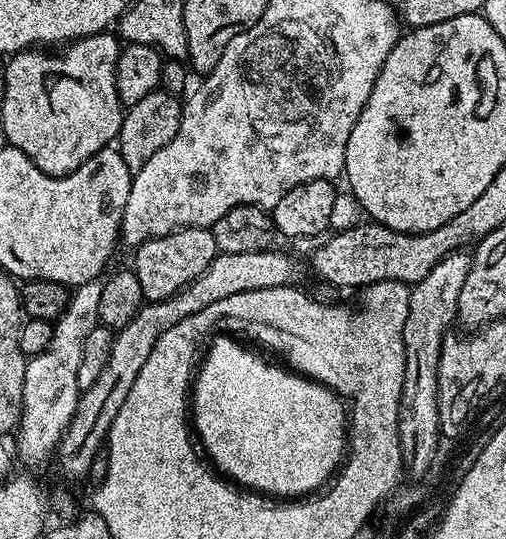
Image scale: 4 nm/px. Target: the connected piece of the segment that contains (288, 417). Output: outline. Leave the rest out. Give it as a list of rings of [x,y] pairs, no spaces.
[[[230,334],[215,335],[195,373],[190,394],[190,414],[197,439],[199,436],[207,454],[211,458],[209,458],[209,461],[213,464],[213,467],[221,475],[228,477],[245,489],[274,498],[277,498],[276,496],[280,496],[279,498],[300,498],[317,491],[320,488],[318,486],[322,485],[326,480],[328,482],[339,469],[346,452],[348,444],[348,410],[347,407],[344,408],[341,402],[343,399],[335,391],[331,390],[329,386],[317,383],[314,379],[309,379],[286,369],[283,365],[280,365],[280,367],[267,362],[266,359],[242,346],[236,340],[240,341]]]

